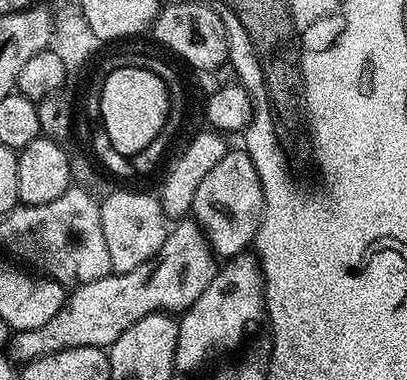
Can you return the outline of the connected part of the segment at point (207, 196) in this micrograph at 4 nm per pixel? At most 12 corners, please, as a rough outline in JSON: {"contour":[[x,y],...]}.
{"contour":[[246,149],[205,172],[191,214],[220,259],[254,243],[263,189]]}

